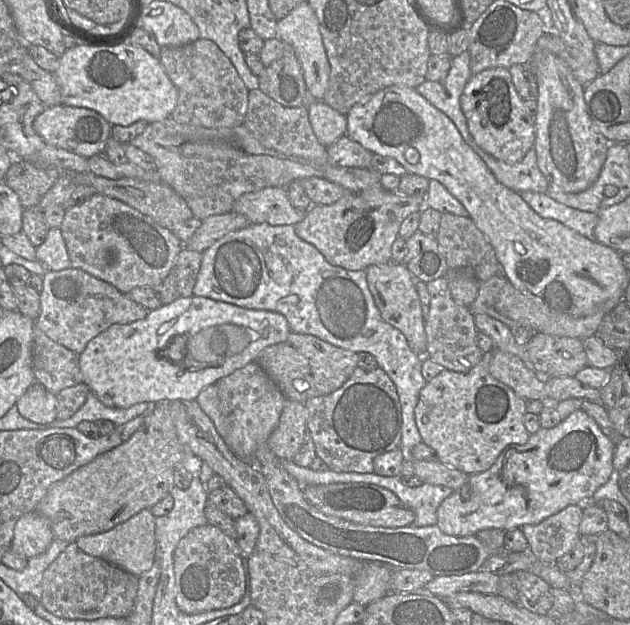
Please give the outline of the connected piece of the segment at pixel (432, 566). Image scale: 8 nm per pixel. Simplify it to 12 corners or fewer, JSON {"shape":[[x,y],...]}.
{"shape":[[268,444],[253,463],[303,539],[434,577],[485,569],[475,535],[386,528],[326,515]]}

